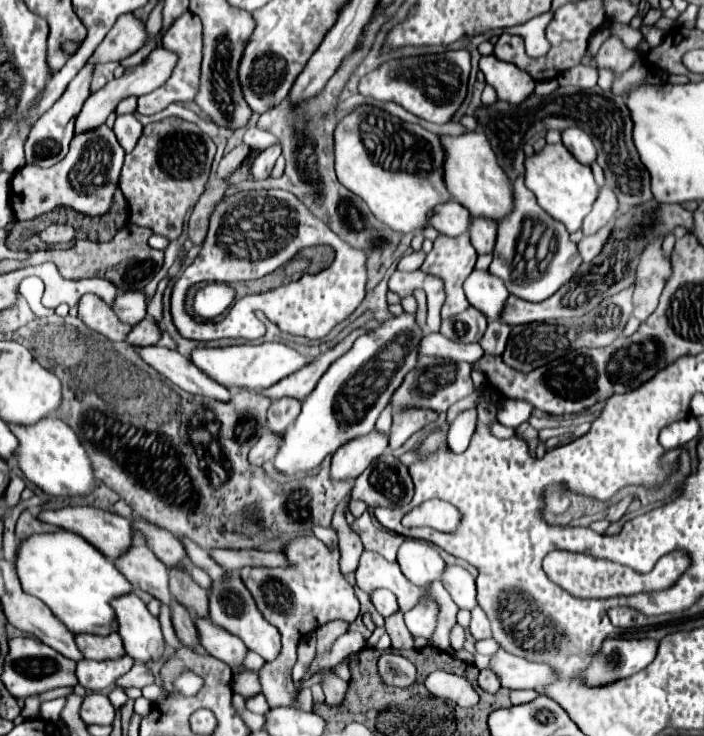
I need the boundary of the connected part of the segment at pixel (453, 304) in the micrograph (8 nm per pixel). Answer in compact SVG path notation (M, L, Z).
M440 235L434 241L434 249L428 253L428 257L426 257L426 261L424 261L424 265L420 269L424 273L434 275L434 277L440 277L444 281L444 287L446 287L446 303L442 307L442 319L448 319L448 317L454 317L458 313L464 313L470 307L470 303L468 303L468 299L464 295L462 285L468 279L468 275L472 273L474 263L476 263L476 249L472 247L468 235L462 235L462 237L446 237L446 235Z

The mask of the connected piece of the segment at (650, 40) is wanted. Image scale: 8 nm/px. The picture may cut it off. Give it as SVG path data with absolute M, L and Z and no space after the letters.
M642 25L640 31L642 31L642 35L644 35L644 39L646 39L646 43L650 47L656 47L662 41L662 37L664 37L664 31L654 27L654 25Z

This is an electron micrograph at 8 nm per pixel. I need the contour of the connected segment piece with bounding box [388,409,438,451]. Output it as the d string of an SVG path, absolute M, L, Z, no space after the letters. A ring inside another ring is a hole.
M410 409L410 413L396 413L392 431L390 431L390 443L388 449L394 451L402 447L416 431L420 431L424 425L438 419L438 413L428 409Z

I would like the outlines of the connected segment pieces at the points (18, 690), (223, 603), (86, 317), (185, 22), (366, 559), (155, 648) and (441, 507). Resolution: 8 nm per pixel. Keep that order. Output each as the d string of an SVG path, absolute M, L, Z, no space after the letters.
M18 637L18 639L10 639L10 653L6 655L4 661L2 681L16 699L26 699L56 687L74 687L78 683L74 669L76 669L76 661L66 659L64 655L44 645L42 641L34 637Z
M232 575L234 581L226 583L226 585L214 585L210 589L210 621L216 623L218 627L226 629L228 633L240 637L244 641L244 645L258 653L264 661L274 661L280 653L280 633L274 625L270 625L262 613L258 611L258 607L254 605L254 599L250 597L250 591L240 583L238 575Z
M84 295L78 305L78 317L92 329L108 337L110 341L122 341L128 333L128 325L120 323L114 311L98 297L98 295Z
M186 11L166 31L166 35L162 39L162 47L176 53L178 63L176 63L170 79L160 89L138 97L138 113L142 113L142 115L154 115L154 113L166 109L170 103L194 101L196 93L200 89L200 63L202 63L202 25L200 25L200 19L196 15L192 15L190 11Z
M372 551L362 553L360 565L356 569L356 583L366 593L374 589L390 589L398 597L400 611L412 609L422 597L422 591L414 589L414 585L406 581L398 563L390 563L382 555Z
M134 593L118 597L118 601L114 601L114 611L120 625L118 633L126 645L126 653L134 661L154 663L164 657L166 641L160 631L160 621Z
M430 499L422 505L414 507L410 513L404 515L402 525L404 527L432 527L438 531L454 531L462 521L462 515L456 511L454 505Z

